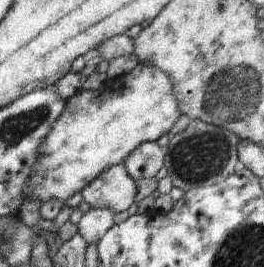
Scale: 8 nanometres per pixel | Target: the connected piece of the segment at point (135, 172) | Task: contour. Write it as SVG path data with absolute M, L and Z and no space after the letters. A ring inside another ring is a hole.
M148 141L135 148L123 162L130 178L154 179L164 165L165 147L158 145L156 141Z

